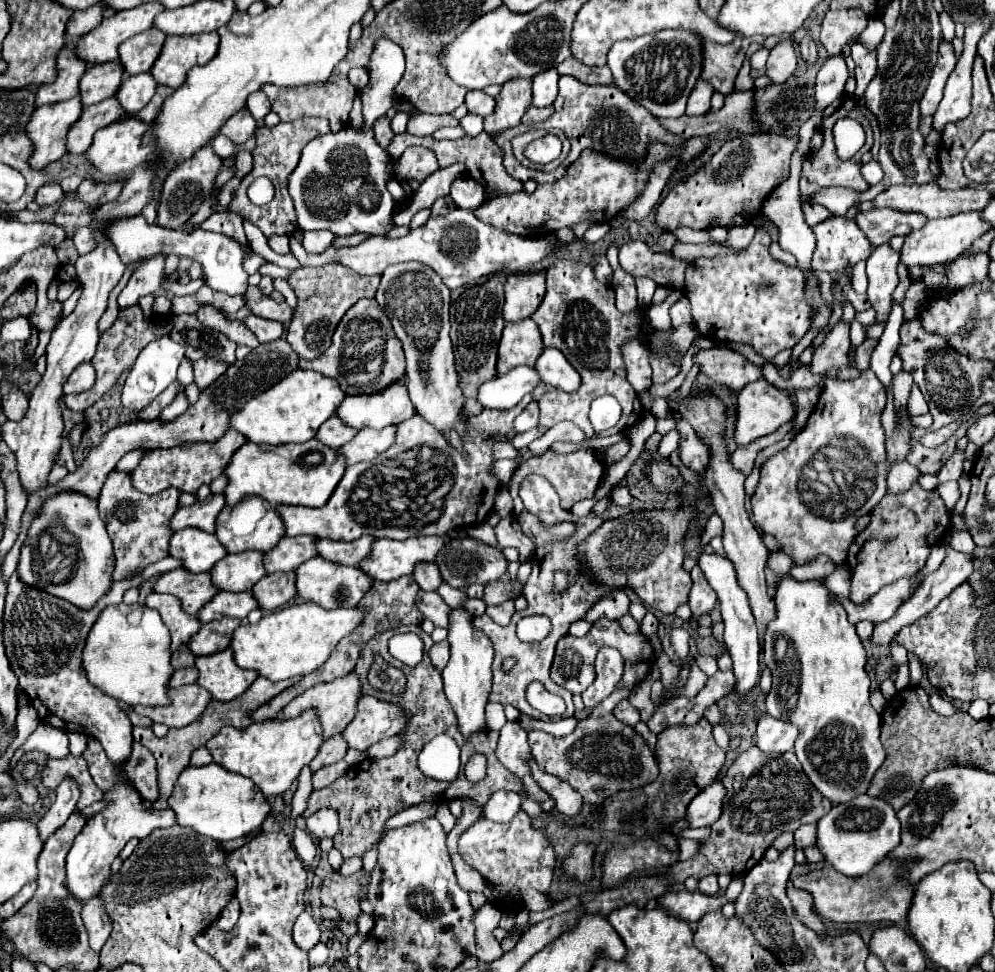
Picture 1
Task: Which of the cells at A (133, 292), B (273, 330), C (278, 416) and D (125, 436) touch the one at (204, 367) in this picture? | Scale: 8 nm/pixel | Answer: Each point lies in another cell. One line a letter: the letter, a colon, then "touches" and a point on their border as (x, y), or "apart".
A: apart
B: apart
C: apart
D: touches (216, 379)

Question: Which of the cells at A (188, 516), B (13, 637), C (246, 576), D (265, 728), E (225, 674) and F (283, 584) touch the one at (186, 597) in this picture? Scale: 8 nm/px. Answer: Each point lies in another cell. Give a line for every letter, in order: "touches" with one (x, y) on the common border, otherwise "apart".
A: apart
B: touches (168, 571)
C: touches (211, 582)
D: apart
E: apart
F: apart

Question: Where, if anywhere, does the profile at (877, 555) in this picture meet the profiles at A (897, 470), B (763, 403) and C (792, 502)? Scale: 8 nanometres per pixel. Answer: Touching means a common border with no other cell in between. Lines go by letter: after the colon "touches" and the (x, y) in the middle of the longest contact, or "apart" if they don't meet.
A: touches (903, 490)
B: apart
C: touches (849, 546)

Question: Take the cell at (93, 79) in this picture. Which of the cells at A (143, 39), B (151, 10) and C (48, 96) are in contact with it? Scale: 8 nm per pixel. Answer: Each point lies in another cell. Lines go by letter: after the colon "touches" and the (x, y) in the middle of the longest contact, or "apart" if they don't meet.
A: touches (121, 67)
B: touches (103, 62)
C: touches (79, 78)

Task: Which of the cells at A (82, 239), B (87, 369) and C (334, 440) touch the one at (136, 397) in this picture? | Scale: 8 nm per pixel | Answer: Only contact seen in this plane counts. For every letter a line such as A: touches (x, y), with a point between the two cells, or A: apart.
A: apart
B: apart
C: apart

